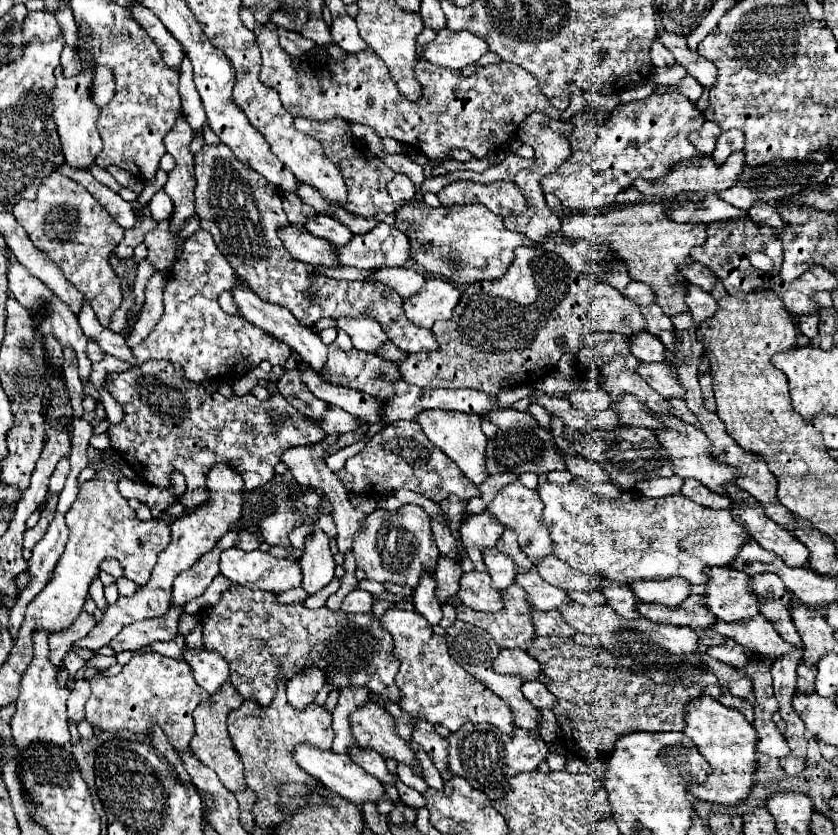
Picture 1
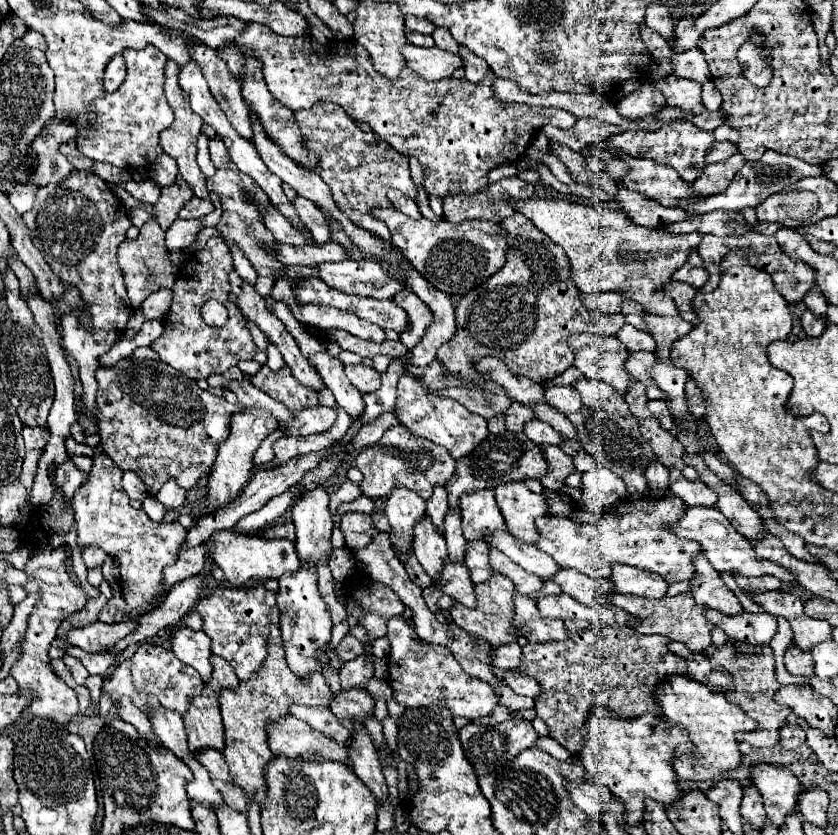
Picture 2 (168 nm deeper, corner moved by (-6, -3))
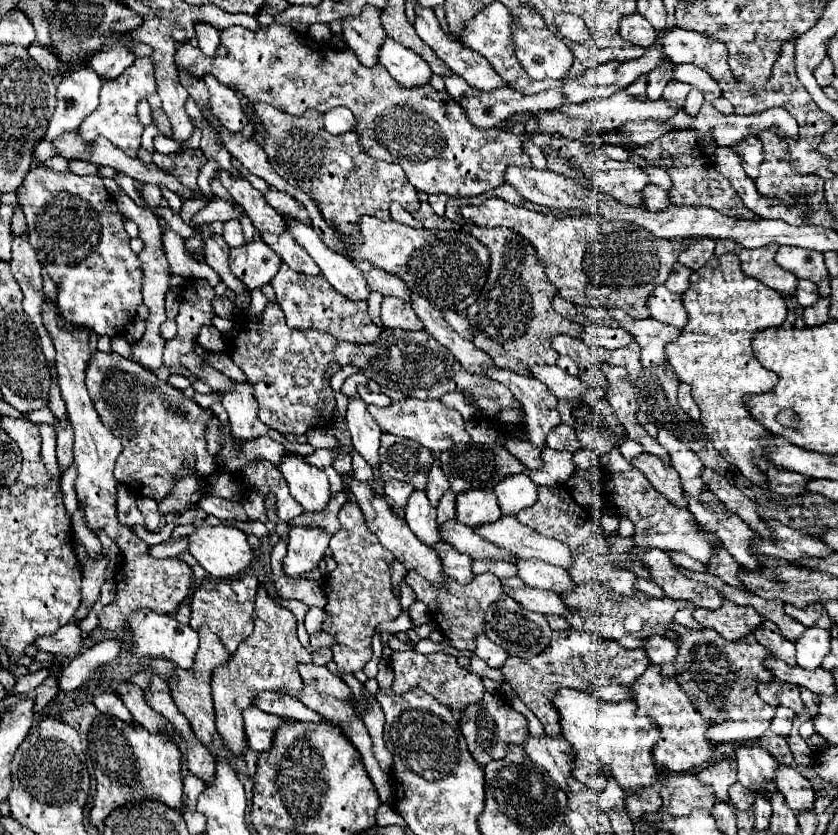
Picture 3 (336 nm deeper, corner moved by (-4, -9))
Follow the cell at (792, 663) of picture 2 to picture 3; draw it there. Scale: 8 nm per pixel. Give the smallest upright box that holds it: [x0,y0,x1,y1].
[755,620,795,664]

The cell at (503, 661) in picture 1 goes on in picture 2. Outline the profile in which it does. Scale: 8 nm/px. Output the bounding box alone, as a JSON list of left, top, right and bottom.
[493,642,521,670]

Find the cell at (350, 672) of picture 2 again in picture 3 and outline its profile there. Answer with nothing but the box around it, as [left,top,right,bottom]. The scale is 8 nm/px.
[321,502,401,672]

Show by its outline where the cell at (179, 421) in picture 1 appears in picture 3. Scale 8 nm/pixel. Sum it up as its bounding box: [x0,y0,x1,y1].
[87,352,215,500]

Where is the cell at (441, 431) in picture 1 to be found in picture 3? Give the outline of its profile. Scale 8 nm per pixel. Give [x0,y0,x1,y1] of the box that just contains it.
[367,398,471,452]

